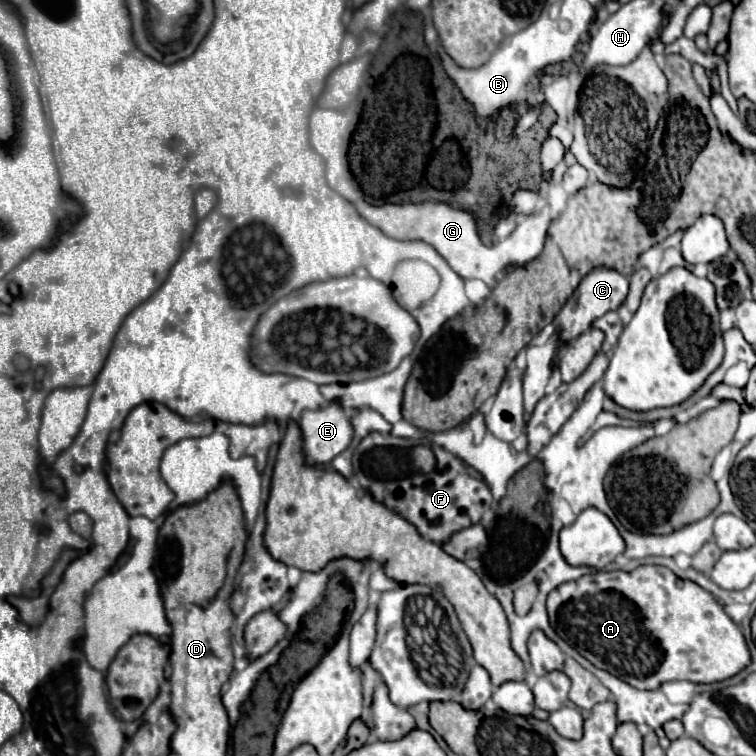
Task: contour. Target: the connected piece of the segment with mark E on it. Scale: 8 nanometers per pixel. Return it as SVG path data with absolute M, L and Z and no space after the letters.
M334 401L324 409L304 411L298 425L304 437L306 463L310 465L330 463L354 437L350 415L344 411L340 401Z

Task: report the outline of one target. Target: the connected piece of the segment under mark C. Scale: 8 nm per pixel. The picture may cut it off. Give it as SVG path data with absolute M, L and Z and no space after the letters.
M594 267L576 287L576 291L572 293L572 297L566 301L566 305L560 309L558 313L558 323L556 327L560 329L560 337L562 341L570 341L574 337L578 337L580 333L584 333L588 327L592 327L594 319L602 317L608 311L618 309L628 295L628 277L618 273L616 269L608 269L608 267Z

